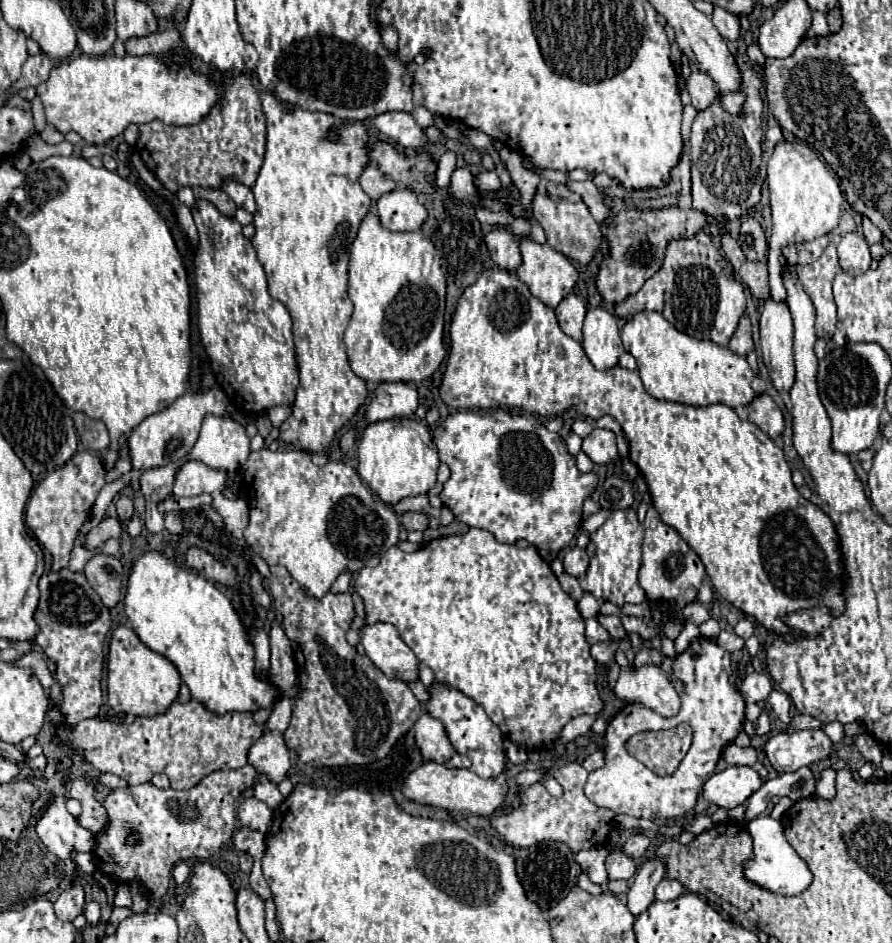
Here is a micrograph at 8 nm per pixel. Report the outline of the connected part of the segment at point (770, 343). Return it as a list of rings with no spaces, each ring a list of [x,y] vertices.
[[[767,298],[761,306],[761,348],[763,348],[763,360],[769,368],[771,380],[779,392],[787,392],[795,378],[795,366],[793,366],[793,324],[791,314],[787,308],[787,302],[775,302],[773,298]]]

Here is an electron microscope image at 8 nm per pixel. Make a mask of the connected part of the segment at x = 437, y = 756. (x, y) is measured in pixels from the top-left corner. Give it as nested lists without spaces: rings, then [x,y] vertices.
[[[423,712],[421,718],[415,722],[413,732],[415,732],[415,744],[419,746],[423,760],[445,764],[455,754],[445,734],[445,726],[427,712]]]

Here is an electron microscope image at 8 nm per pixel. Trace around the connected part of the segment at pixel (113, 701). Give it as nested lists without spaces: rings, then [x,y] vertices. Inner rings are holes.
[[[119,626],[109,644],[109,680],[107,694],[109,706],[115,712],[131,714],[131,716],[157,716],[169,710],[169,706],[177,700],[181,686],[179,670],[171,660],[147,648],[133,628]]]

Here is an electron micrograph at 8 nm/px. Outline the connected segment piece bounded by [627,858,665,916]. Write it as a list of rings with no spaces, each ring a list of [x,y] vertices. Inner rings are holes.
[[[657,858],[647,860],[637,872],[633,886],[627,892],[627,908],[631,914],[639,916],[655,900],[655,886],[665,878],[665,864]]]

